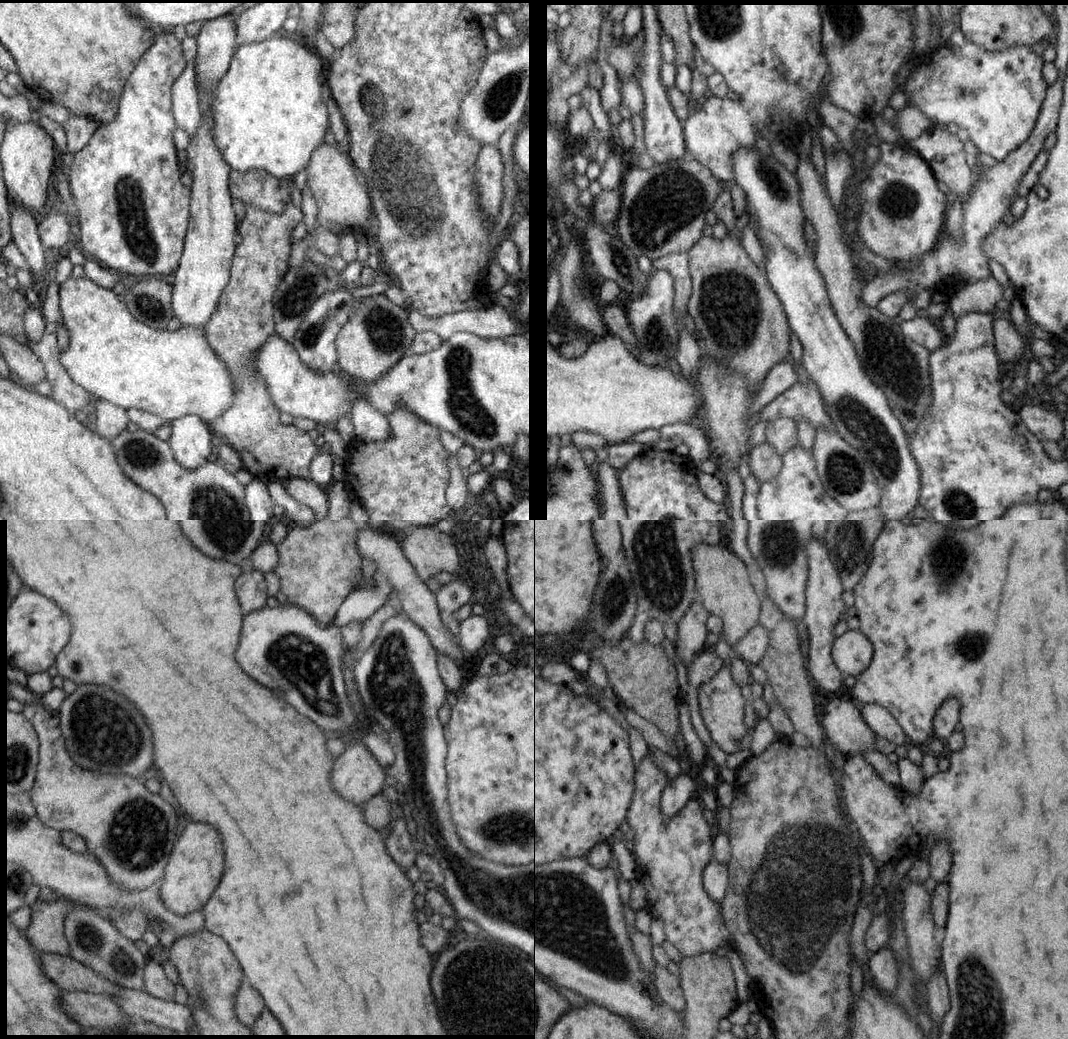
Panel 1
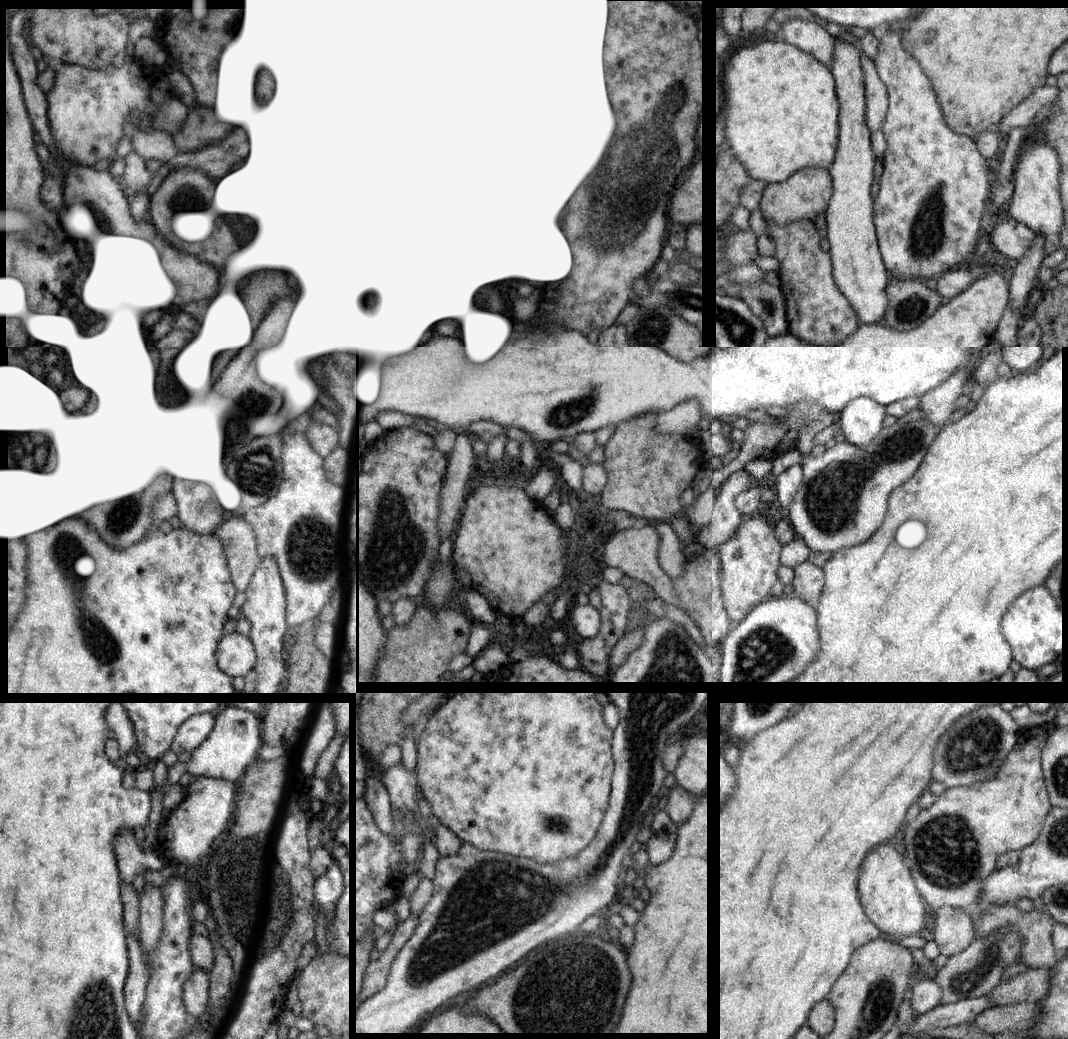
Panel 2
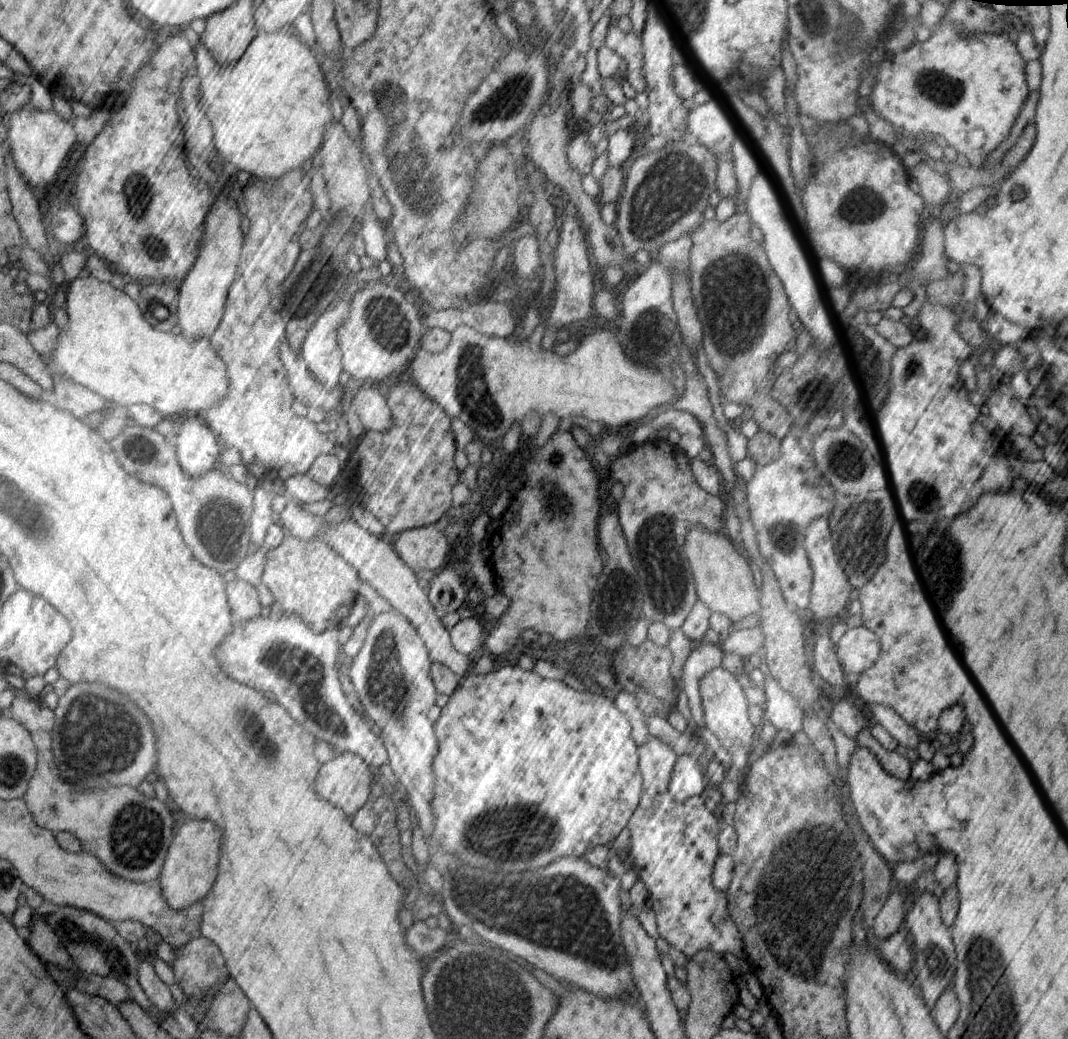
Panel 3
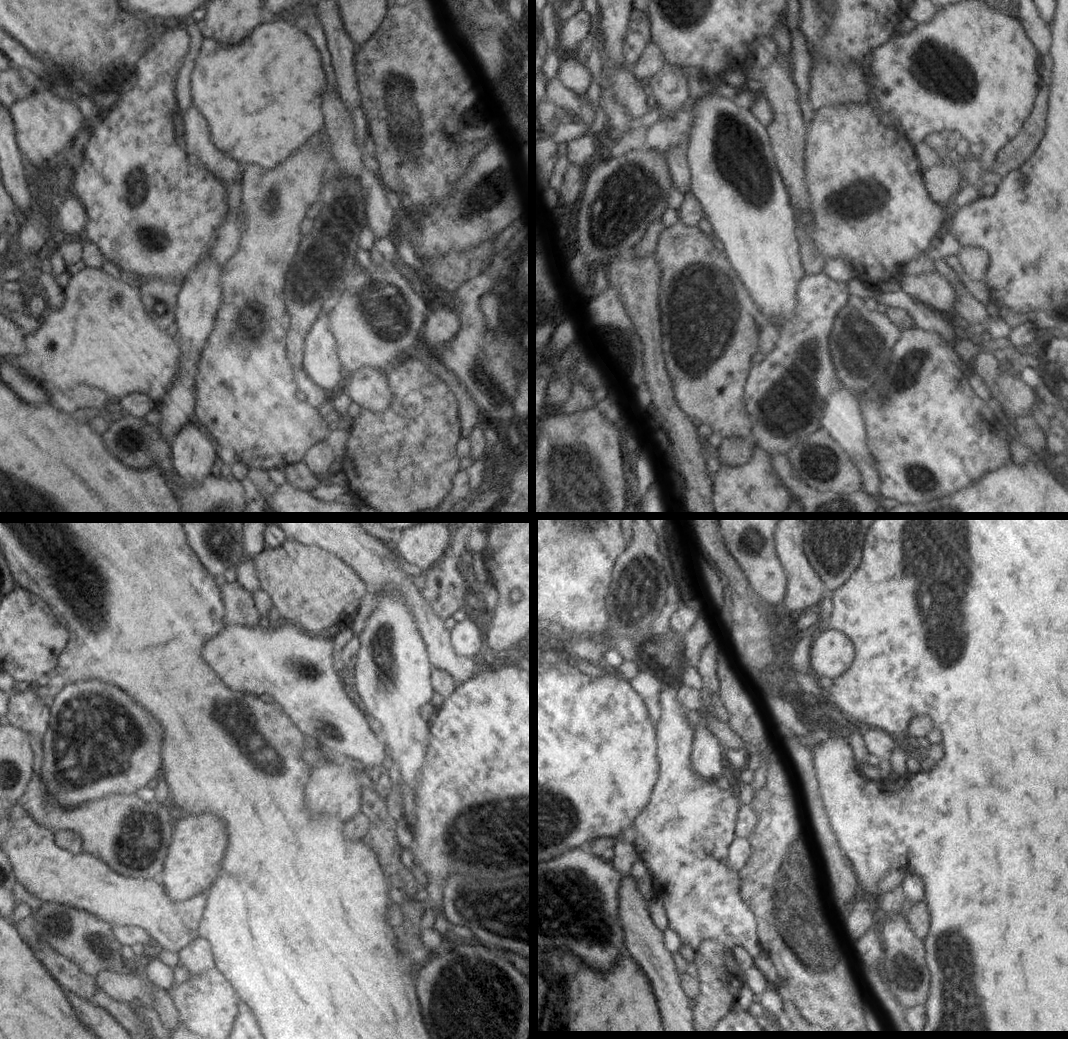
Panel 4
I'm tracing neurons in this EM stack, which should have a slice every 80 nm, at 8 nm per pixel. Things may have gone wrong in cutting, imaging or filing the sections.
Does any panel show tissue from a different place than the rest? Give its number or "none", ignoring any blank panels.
none

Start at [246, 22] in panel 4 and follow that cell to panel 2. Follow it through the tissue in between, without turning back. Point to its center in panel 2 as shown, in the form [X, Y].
[857, 269]

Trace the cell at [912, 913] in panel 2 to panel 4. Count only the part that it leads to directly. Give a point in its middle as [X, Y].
[196, 854]

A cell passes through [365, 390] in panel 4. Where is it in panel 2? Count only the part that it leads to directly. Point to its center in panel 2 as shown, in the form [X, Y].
[682, 420]

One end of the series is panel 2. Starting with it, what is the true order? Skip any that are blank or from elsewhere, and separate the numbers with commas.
2, 1, 3, 4

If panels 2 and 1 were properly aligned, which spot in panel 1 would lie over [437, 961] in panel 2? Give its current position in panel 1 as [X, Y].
[613, 970]

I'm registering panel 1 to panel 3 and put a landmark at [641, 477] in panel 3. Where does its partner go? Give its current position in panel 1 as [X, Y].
[647, 485]

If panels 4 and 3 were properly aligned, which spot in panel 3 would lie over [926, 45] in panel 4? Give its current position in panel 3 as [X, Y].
[916, 57]

